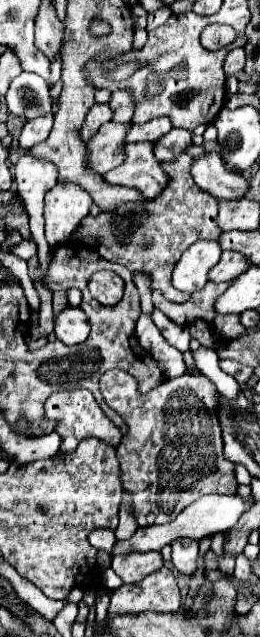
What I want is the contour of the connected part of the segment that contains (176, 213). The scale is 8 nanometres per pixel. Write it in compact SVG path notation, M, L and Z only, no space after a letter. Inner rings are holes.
M187 153L177 157L177 161L173 163L163 163L165 173L169 175L169 187L165 187L165 191L157 199L149 201L145 207L121 207L121 211L117 211L119 219L121 215L131 213L129 217L135 221L133 225L135 231L133 229L119 231L117 229L119 221L115 221L115 215L109 213L99 213L97 217L83 219L83 223L77 227L79 239L83 237L101 239L99 253L103 259L121 263L125 267L139 267L143 271L149 271L153 275L151 287L161 289L165 299L173 303L185 303L189 299L187 293L181 293L171 285L171 271L181 253L199 239L217 241L221 235L221 229L217 227L217 199L195 185L191 177L193 163L194 158Z

